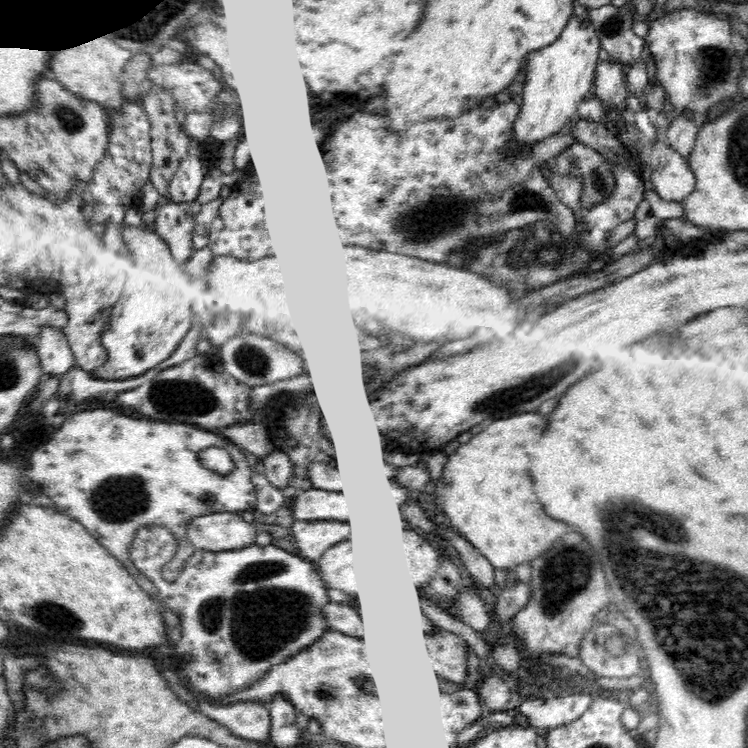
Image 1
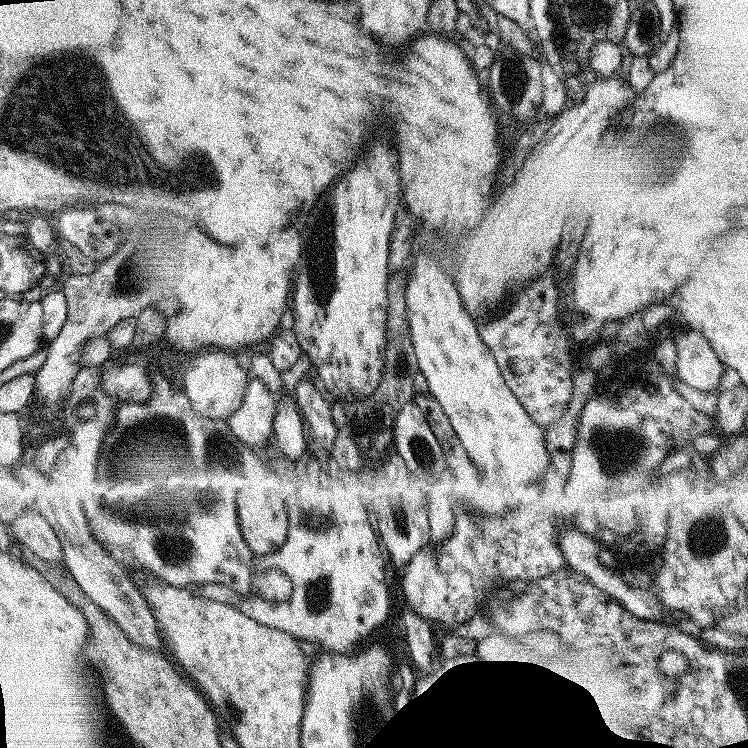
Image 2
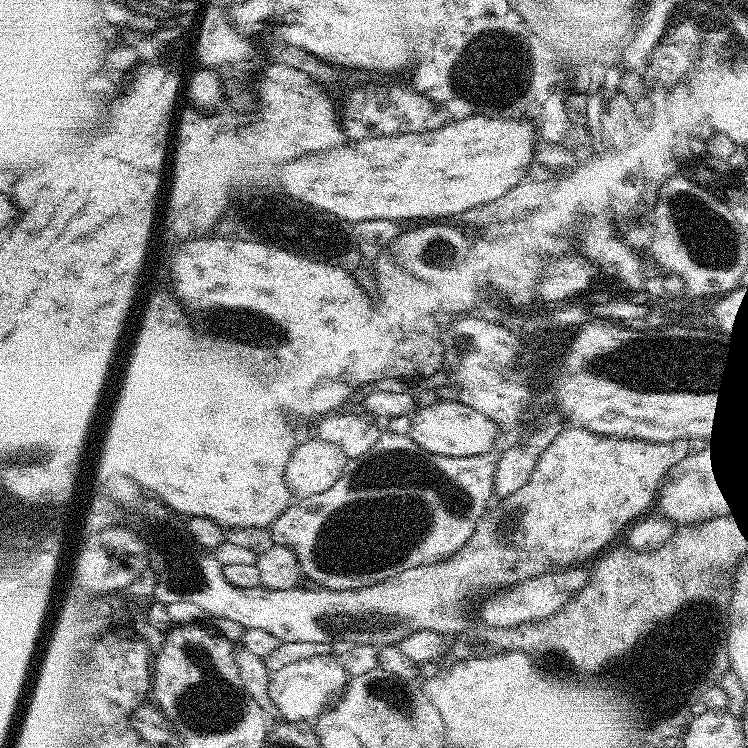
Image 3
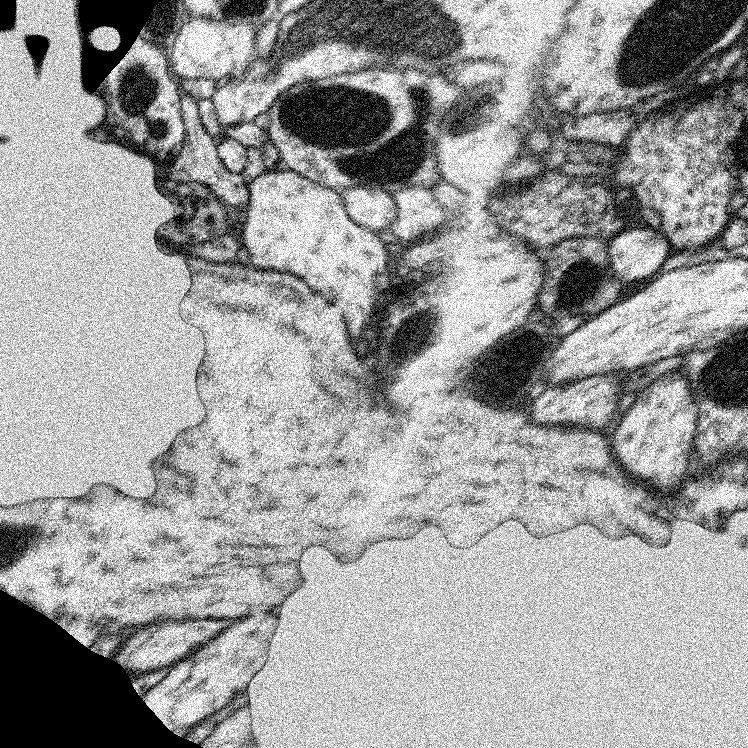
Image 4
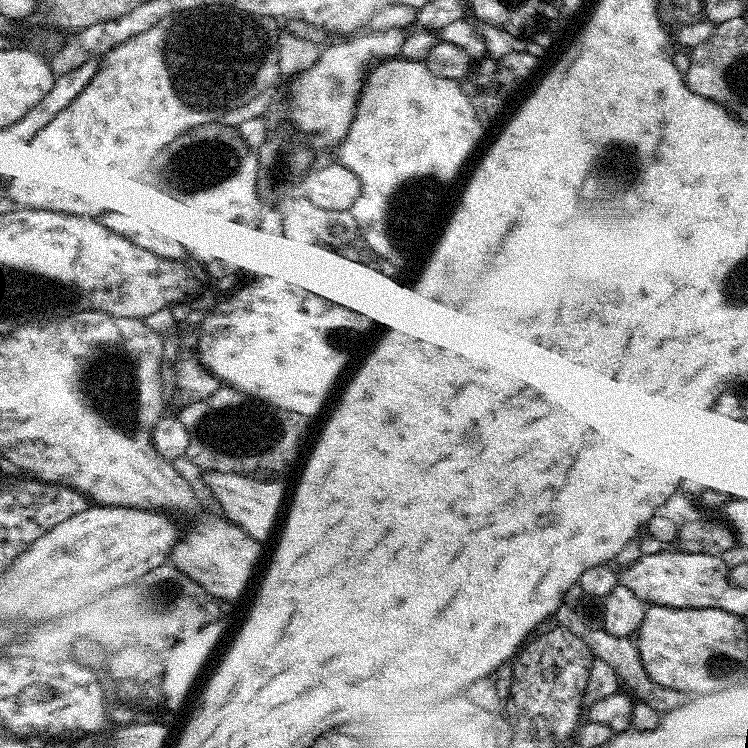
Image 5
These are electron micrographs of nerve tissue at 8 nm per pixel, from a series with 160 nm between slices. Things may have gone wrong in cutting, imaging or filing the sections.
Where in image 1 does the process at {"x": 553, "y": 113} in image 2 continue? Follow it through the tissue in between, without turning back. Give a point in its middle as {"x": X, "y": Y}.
{"x": 423, "y": 193}

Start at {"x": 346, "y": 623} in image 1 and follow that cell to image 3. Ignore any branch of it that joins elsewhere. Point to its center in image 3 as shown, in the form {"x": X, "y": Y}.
{"x": 278, "y": 568}

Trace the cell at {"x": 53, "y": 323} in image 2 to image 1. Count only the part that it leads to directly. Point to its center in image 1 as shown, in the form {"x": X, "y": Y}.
{"x": 547, "y": 714}

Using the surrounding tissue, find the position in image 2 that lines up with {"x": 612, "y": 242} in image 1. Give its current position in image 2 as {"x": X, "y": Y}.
{"x": 466, "y": 86}

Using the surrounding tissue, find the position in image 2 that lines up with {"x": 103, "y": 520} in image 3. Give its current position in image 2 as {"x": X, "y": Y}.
{"x": 129, "y": 236}

